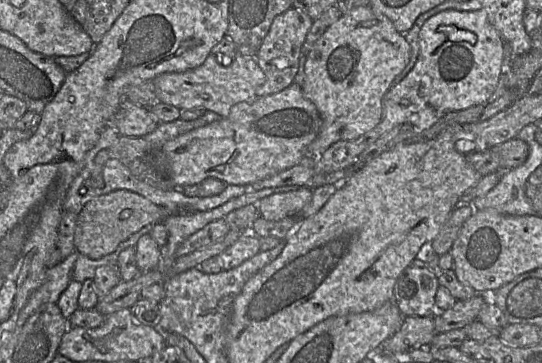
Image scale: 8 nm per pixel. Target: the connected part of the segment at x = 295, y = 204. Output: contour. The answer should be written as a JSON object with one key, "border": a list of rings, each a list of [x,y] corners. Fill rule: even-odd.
{"border":[[[304,186],[289,192],[275,193],[257,203],[258,212],[261,217],[269,221],[295,217],[311,202],[312,196],[313,190]]]}

